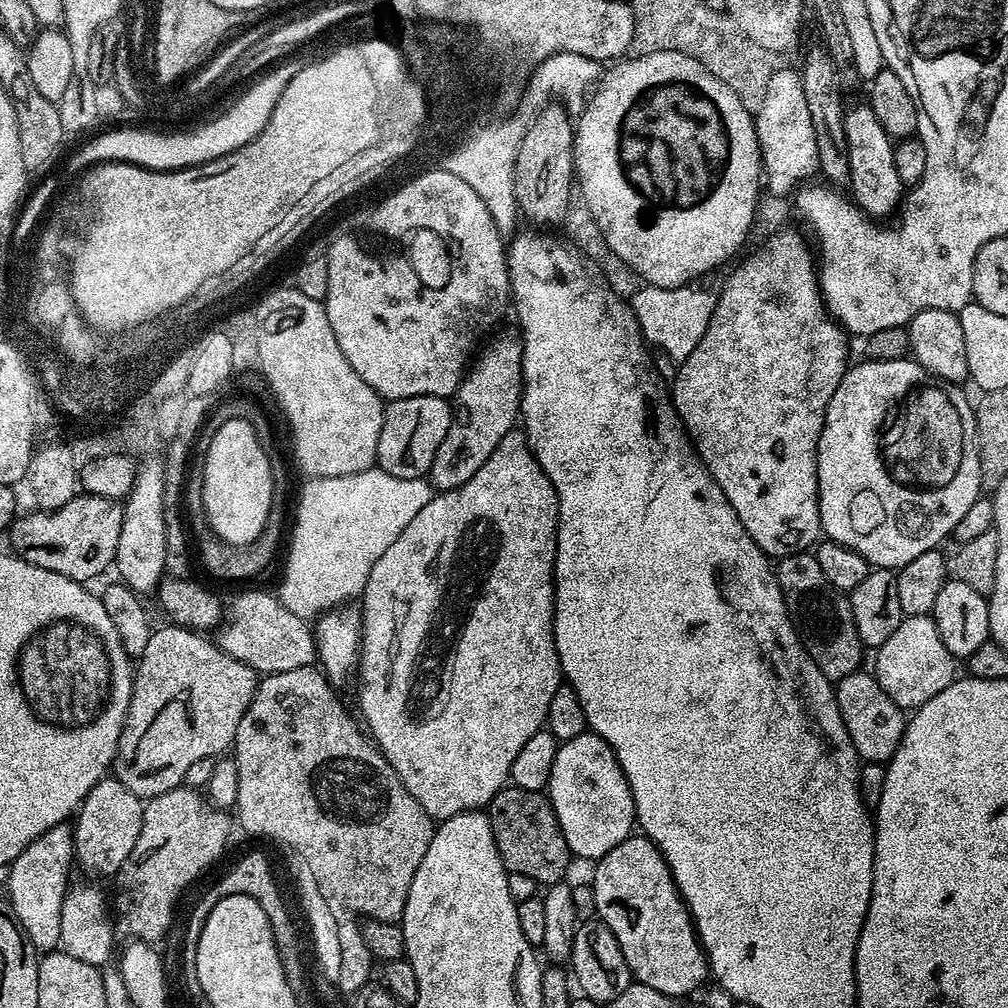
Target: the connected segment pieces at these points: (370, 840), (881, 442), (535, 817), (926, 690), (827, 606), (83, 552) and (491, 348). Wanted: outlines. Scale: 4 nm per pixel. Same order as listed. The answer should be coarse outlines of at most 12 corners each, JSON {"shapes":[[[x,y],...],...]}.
{"shapes":[[[316,666],[238,722],[234,816],[291,841],[374,976],[436,824]],[[911,358],[844,373],[820,530],[899,570],[981,499],[976,414]],[[505,786],[487,804],[509,873],[567,877],[570,853],[544,792]],[[931,615],[875,649],[876,681],[915,710],[957,679]],[[815,555],[774,571],[814,666],[833,682],[861,671],[866,649],[848,596]],[[121,501],[17,515],[20,559],[81,582],[113,567]],[[524,341],[471,361],[434,454],[433,489],[478,474],[517,427]]]}

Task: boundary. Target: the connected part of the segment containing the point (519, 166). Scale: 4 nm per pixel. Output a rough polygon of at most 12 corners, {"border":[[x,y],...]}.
{"border":[[564,105],[537,111],[519,144],[521,215],[559,225],[574,192],[575,125]]}

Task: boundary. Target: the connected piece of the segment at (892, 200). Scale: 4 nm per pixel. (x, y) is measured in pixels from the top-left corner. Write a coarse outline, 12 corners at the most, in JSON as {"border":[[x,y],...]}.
{"border":[[860,102],[844,114],[847,187],[867,216],[901,207],[894,140]]}

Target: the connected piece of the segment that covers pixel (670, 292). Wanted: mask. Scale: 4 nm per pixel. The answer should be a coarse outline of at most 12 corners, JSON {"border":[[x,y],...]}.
{"border":[[641,285],[629,299],[645,341],[679,364],[701,341],[713,290]]}

